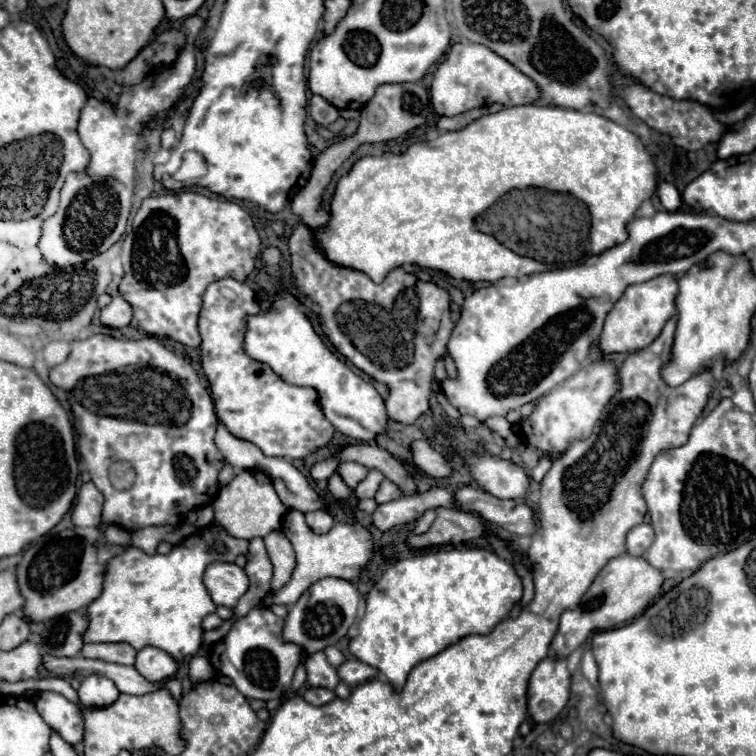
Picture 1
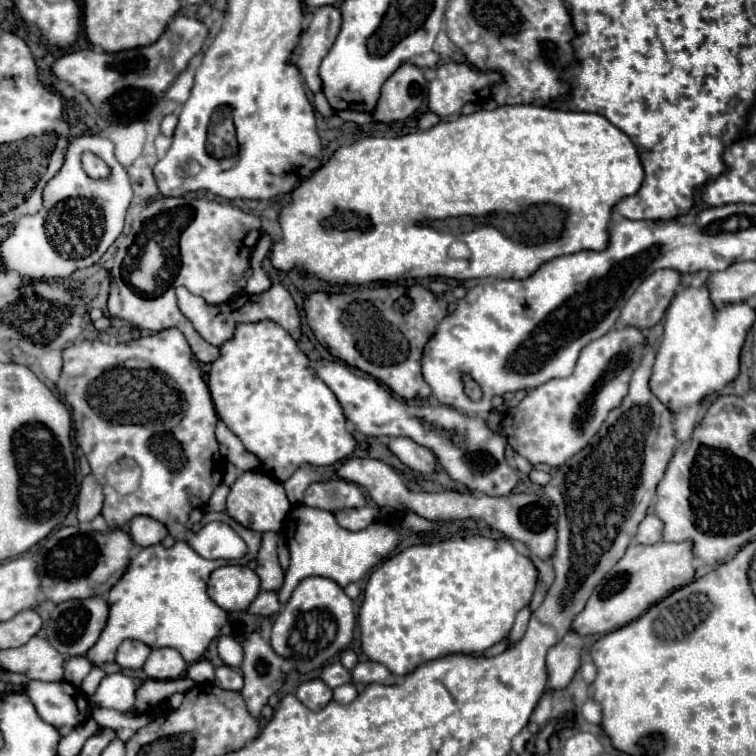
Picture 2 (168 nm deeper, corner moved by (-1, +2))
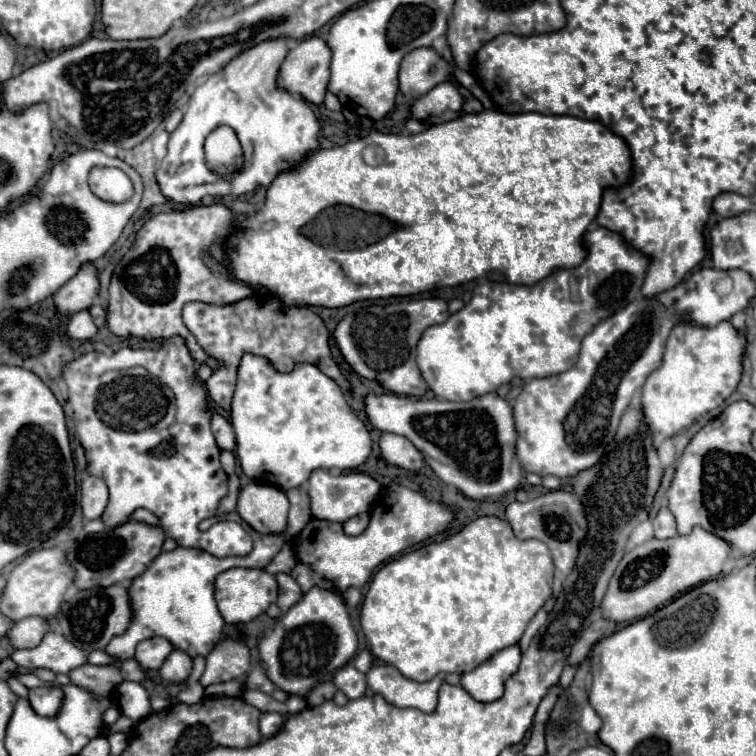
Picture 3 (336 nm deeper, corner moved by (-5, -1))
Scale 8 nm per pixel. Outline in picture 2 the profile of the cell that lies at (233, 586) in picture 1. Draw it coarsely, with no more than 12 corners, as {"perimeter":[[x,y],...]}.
{"perimeter":[[247,565],[211,573],[207,593],[225,611],[245,611],[259,593]]}

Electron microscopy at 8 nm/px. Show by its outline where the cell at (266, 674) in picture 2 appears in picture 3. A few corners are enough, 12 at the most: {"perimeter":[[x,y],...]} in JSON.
{"perimeter":[[265,712],[259,720],[265,738],[281,730],[285,716]]}

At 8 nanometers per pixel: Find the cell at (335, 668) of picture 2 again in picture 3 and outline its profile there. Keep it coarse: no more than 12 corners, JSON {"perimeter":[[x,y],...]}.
{"perimeter":[[353,664],[337,670],[333,684],[347,698],[361,698],[367,690],[365,674]]}

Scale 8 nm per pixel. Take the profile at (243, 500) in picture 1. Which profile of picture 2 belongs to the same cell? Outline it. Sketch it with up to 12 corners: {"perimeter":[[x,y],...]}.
{"perimeter":[[243,473],[227,515],[251,531],[281,531],[291,503],[281,481]]}

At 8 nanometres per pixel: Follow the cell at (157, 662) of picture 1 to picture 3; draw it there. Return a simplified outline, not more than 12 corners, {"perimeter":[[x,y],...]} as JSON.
{"perimeter":[[173,650],[159,676],[169,682],[185,682],[193,658],[183,650]]}

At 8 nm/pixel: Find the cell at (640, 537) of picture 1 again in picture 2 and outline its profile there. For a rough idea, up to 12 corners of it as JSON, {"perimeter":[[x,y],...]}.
{"perimeter":[[647,515],[635,535],[635,543],[661,541],[661,519]]}

